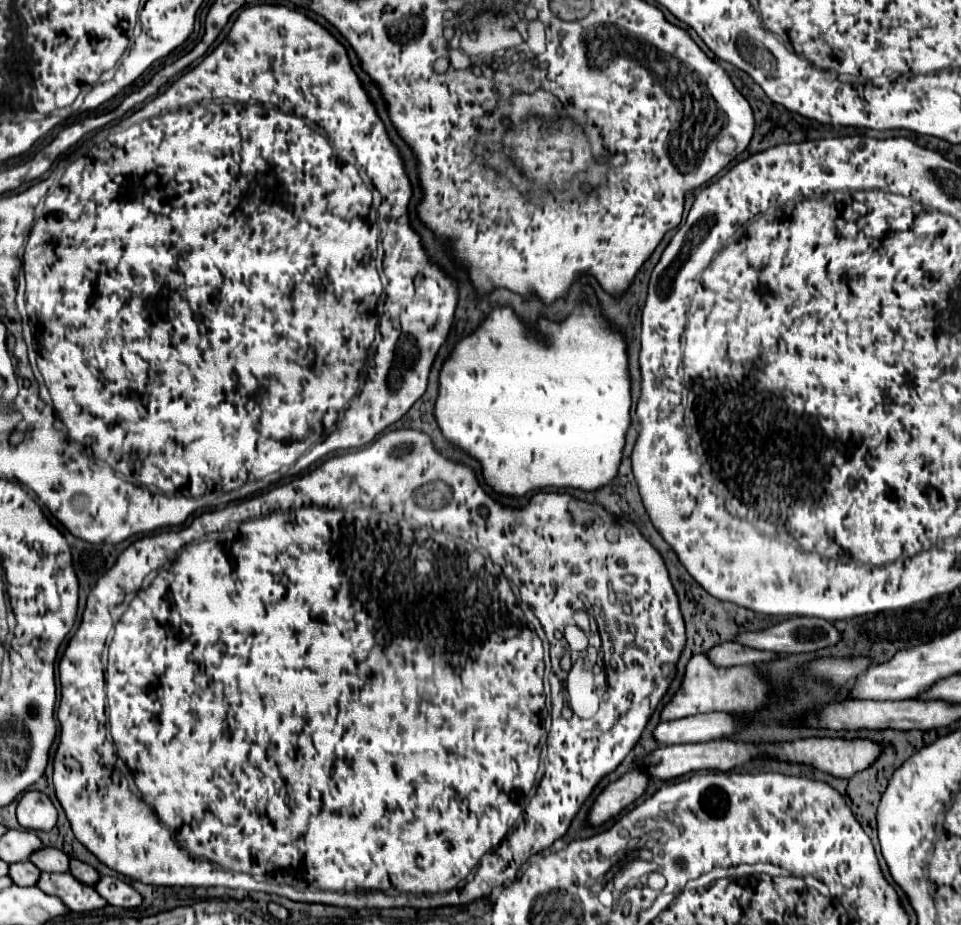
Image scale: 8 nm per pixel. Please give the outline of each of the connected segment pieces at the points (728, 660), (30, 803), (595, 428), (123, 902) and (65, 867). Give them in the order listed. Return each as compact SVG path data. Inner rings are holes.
M729 642L729 644L719 644L707 652L707 656L717 664L717 666L735 666L735 664L757 664L757 662L773 662L779 658L775 652L763 652L757 648L747 648L739 642Z
M27 790L17 804L17 820L27 830L51 830L57 824L57 810L43 792Z
M593 294L591 302L579 304L565 322L549 324L541 320L541 328L555 332L551 346L527 336L511 308L493 310L471 336L455 346L443 364L435 402L437 422L455 446L481 462L489 486L501 494L523 496L547 486L601 488L617 476L631 422L625 338L603 320Z
M103 876L97 884L95 890L111 904L111 906L119 906L119 908L137 908L143 902L143 896L125 880L119 878L109 878Z
M43 848L31 854L31 862L41 872L69 872L69 856L59 848Z

